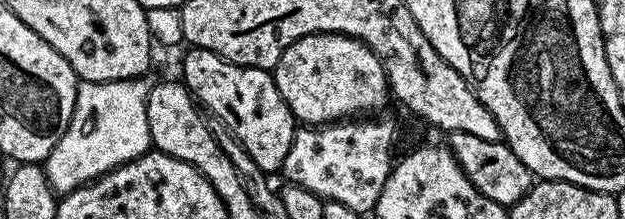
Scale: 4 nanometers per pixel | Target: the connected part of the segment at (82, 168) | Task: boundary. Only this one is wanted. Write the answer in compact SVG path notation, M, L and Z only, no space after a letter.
M118 80L115 84L78 83L75 110L71 114L71 122L67 130L59 138L59 142L51 150L51 154L43 162L49 184L54 193L74 192L76 188L98 180L103 174L121 167L129 161L139 158L150 151L149 127L147 126L147 98L150 85L145 82Z

